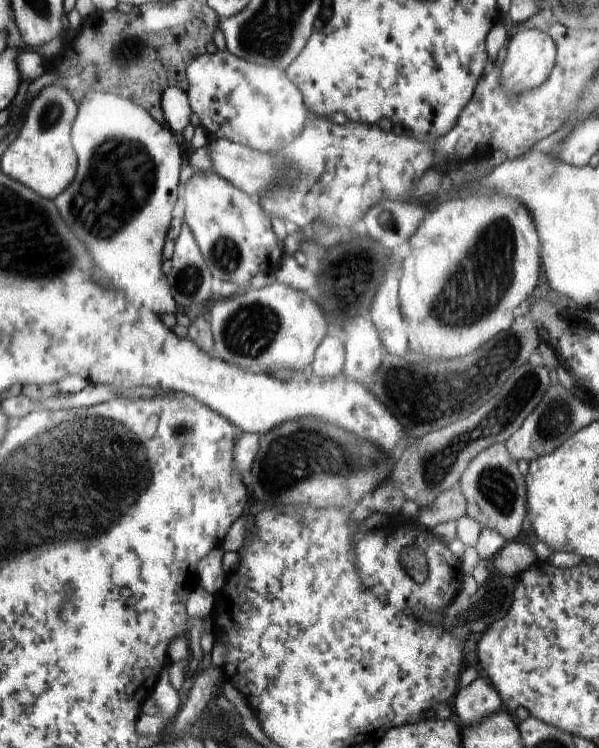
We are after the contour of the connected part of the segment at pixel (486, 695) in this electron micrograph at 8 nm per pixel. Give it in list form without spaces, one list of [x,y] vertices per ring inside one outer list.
[[[476,678],[470,686],[458,690],[451,705],[463,729],[478,724],[501,710],[502,700],[496,690],[484,680]]]

